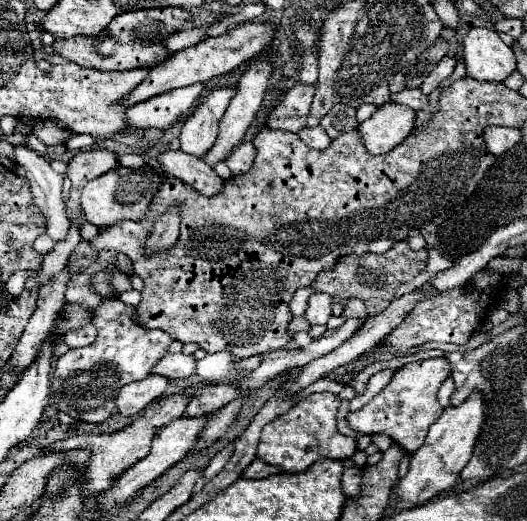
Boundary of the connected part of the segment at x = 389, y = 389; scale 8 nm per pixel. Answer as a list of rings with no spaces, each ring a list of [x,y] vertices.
[[[445,357],[407,363],[395,373],[391,383],[379,395],[375,395],[359,411],[349,413],[347,421],[359,433],[367,433],[367,435],[385,433],[407,453],[413,453],[425,443],[431,423],[435,423],[443,413],[443,407],[437,401],[437,391],[449,375],[451,375],[451,367]]]

